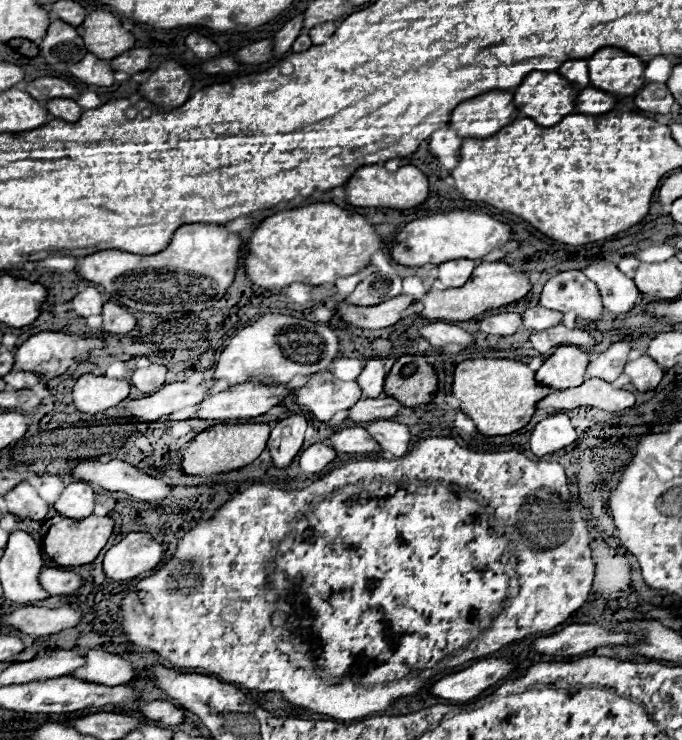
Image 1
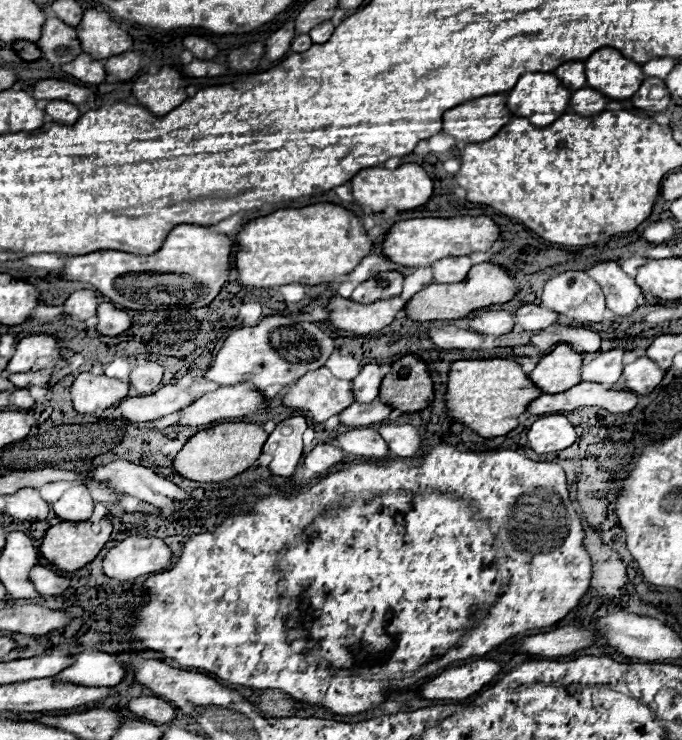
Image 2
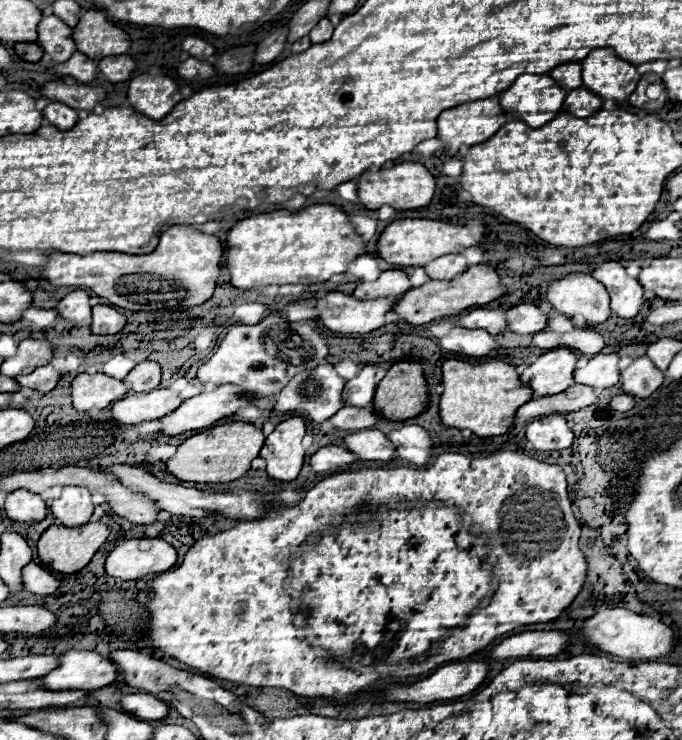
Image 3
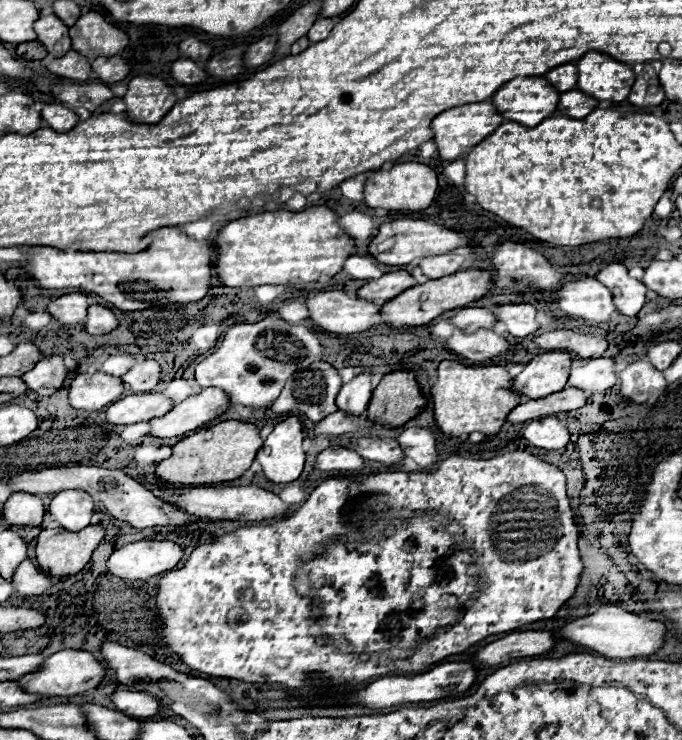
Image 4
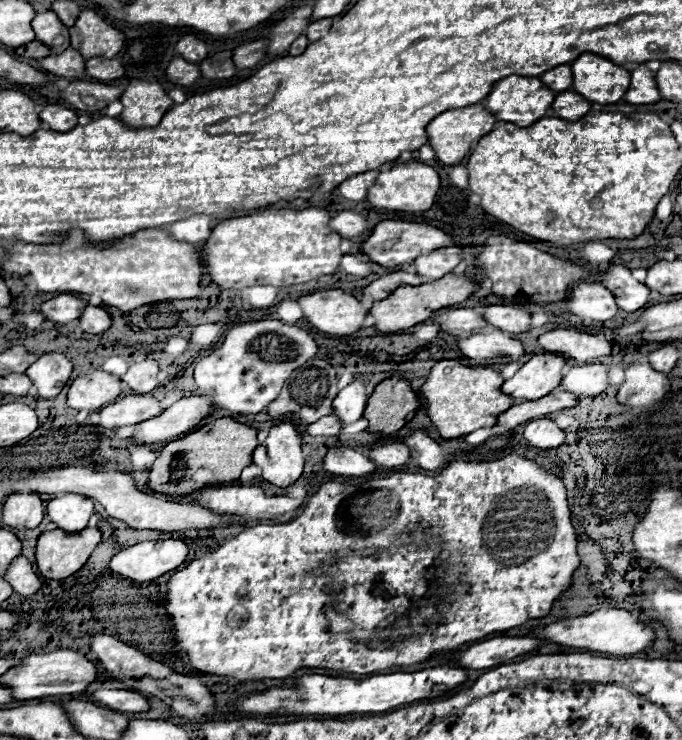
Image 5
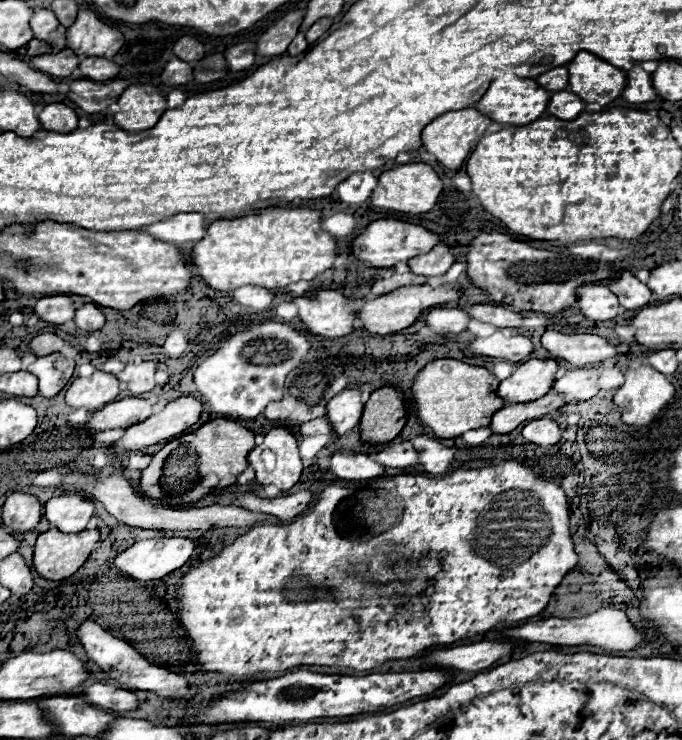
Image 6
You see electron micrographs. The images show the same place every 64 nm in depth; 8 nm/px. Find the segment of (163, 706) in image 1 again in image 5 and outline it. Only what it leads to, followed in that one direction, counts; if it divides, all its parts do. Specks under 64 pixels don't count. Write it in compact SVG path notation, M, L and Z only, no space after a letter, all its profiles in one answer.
M100 688L92 692L92 698L110 710L118 712L146 712L148 710L148 700L140 696L138 692L130 690L110 690L110 688Z

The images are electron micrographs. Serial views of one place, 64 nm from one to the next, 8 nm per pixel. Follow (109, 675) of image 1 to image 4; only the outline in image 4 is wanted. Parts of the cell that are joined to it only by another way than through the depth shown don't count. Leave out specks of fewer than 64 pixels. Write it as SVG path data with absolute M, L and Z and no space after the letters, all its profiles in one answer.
M60 650L56 654L50 654L40 670L24 674L18 684L22 686L22 690L26 690L26 694L42 694L42 696L74 696L74 694L82 694L86 690L96 688L102 678L106 674L106 668L102 666L102 662L98 662L98 658L86 650Z

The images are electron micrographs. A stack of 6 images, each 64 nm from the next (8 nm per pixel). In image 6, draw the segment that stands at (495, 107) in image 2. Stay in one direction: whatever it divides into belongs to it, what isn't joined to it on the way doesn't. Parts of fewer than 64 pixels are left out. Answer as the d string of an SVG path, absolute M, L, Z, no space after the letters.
M464 108L464 110L454 110L454 112L446 112L442 116L438 116L436 120L432 120L424 130L422 130L422 148L434 156L436 162L440 162L442 166L456 170L464 164L464 160L468 158L472 146L480 140L480 136L484 136L486 128L492 124L492 120L484 114L480 114L476 108Z

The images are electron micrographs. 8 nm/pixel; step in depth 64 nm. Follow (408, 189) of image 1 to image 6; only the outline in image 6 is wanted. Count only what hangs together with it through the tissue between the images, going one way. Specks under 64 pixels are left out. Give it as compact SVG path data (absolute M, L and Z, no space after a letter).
M404 164L394 170L384 172L378 178L378 186L372 192L372 204L378 208L388 208L396 212L410 212L410 214L422 214L430 212L438 198L442 194L442 182L438 174L428 164Z

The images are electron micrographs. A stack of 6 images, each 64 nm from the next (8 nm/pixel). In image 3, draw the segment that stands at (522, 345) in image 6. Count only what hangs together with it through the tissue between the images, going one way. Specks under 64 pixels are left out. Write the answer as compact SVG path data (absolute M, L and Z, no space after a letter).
M452 328L448 336L440 338L440 346L448 352L460 352L470 358L482 358L494 352L498 348L498 342L486 330Z

